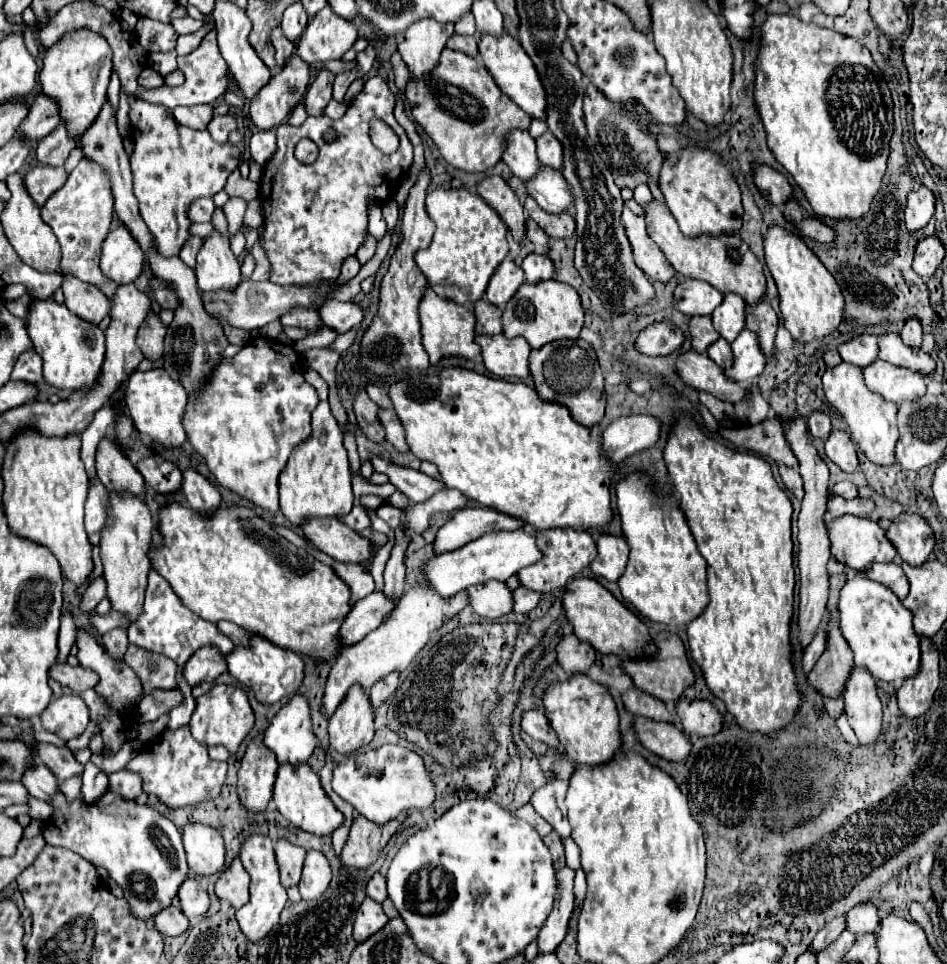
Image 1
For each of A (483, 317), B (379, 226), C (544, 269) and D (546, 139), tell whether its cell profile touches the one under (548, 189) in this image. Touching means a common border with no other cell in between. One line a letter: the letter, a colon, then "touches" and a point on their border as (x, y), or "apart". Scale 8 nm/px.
A: apart
B: apart
C: apart
D: touches (551, 167)

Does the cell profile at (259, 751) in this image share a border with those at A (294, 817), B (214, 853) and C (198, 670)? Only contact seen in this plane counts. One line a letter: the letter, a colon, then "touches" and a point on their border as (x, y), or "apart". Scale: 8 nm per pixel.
A: touches (274, 782)
B: apart
C: apart

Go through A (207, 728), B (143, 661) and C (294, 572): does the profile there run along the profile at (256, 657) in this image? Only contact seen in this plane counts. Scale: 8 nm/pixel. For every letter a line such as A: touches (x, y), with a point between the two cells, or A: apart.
A: touches (242, 685)
B: apart
C: touches (275, 643)

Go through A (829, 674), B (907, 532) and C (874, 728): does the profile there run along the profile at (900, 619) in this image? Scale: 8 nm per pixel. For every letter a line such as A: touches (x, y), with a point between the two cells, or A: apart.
A: touches (847, 644)
B: apart
C: touches (866, 670)

